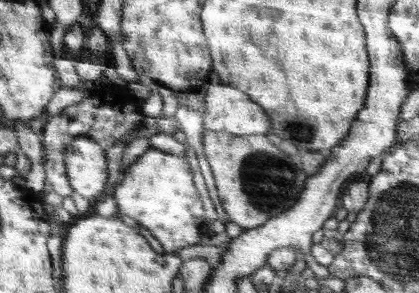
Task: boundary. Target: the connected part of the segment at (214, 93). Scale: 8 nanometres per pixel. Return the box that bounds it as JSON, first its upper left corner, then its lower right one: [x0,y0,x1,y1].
[202,83,272,136]

